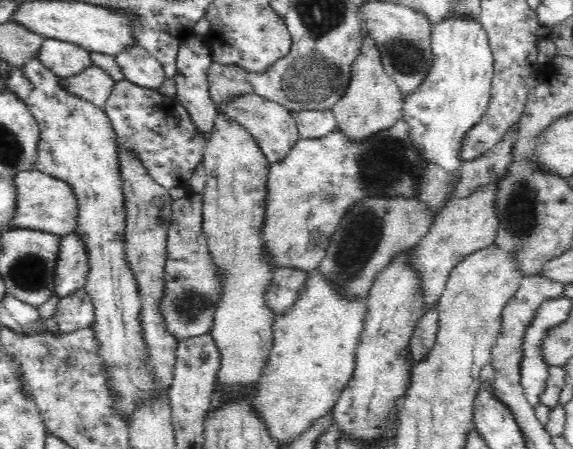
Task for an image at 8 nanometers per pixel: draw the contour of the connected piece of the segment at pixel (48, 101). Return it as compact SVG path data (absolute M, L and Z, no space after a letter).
M37 57L30 59L22 70L34 84L34 91L26 102L40 128L33 169L63 181L74 194L78 212L74 232L88 254L89 268L83 288L94 306L91 330L97 339L97 354L105 369L103 375L113 395L113 411L129 426L134 413L150 399L156 399L162 390L156 378L156 366L148 360L140 284L126 258L127 211L119 174L116 132L103 108L67 93L61 78L43 67Z

